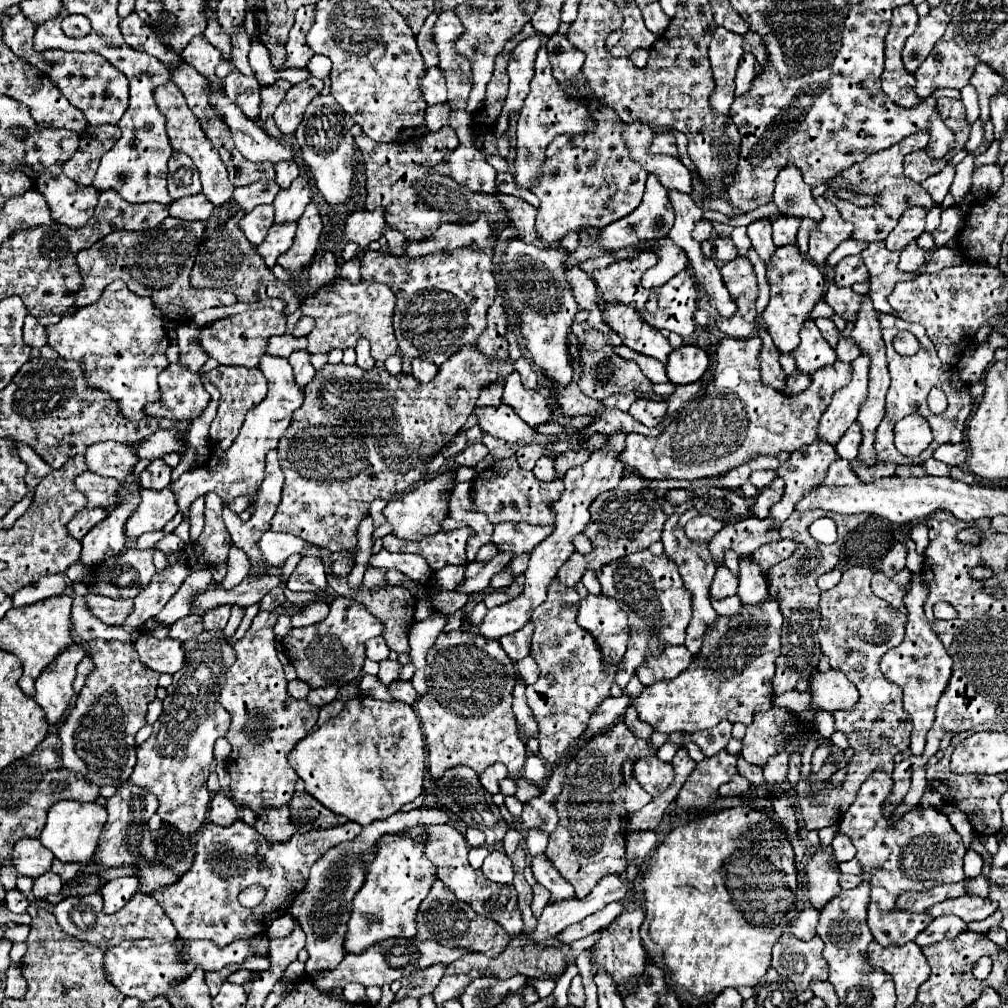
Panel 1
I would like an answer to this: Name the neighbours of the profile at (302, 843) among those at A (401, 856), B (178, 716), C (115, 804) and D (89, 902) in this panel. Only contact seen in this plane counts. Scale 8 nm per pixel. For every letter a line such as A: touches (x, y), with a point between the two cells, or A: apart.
A: apart
B: touches (199, 827)
C: touches (164, 886)
D: touches (165, 914)

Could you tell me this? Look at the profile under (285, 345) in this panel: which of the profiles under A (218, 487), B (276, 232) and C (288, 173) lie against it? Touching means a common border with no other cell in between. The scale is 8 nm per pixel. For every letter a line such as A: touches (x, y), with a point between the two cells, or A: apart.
A: touches (275, 355)
B: apart
C: apart

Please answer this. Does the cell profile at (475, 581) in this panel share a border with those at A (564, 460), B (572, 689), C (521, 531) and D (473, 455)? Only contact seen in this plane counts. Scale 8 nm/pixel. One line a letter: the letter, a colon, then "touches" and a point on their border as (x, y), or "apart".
A: apart
B: apart
C: touches (507, 552)
D: apart

